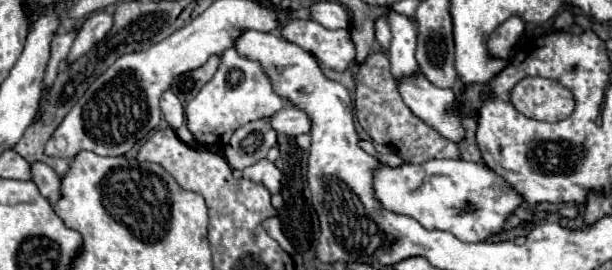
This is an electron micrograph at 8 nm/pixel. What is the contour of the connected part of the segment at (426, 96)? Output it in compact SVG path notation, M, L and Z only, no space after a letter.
M413 73L397 79L399 93L405 105L427 125L439 131L449 141L457 143L463 139L461 115L457 111L455 95L451 89L431 85L423 73Z

